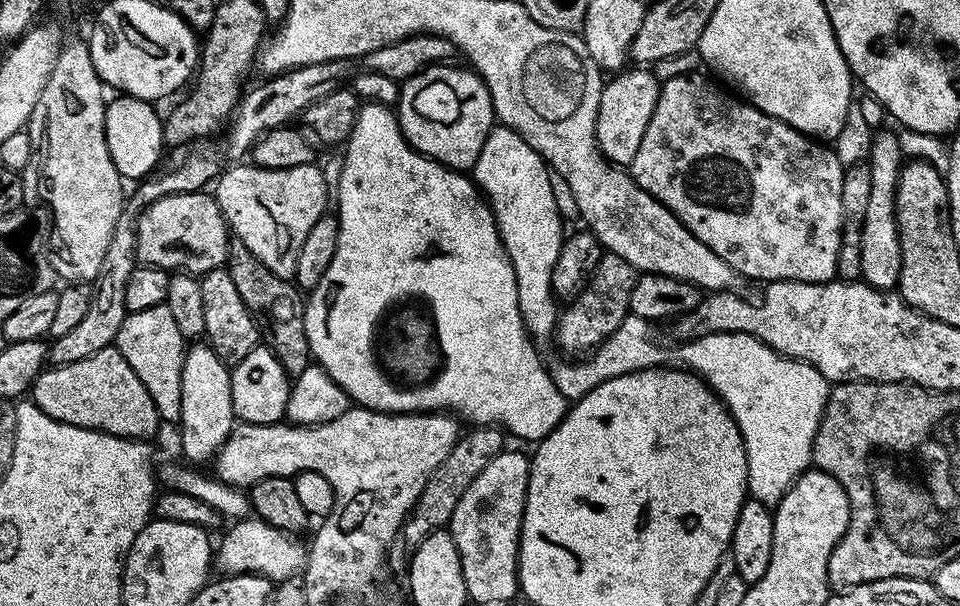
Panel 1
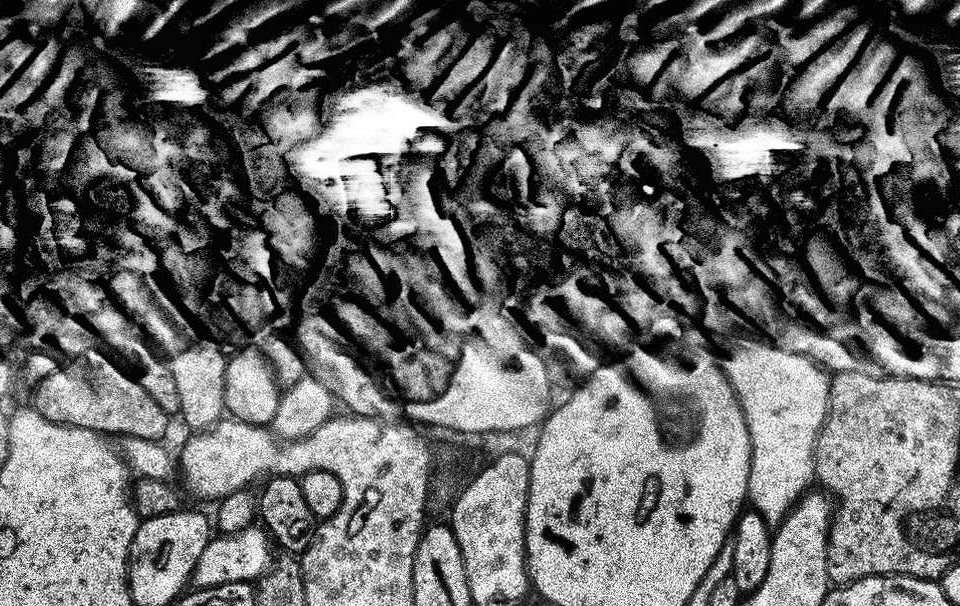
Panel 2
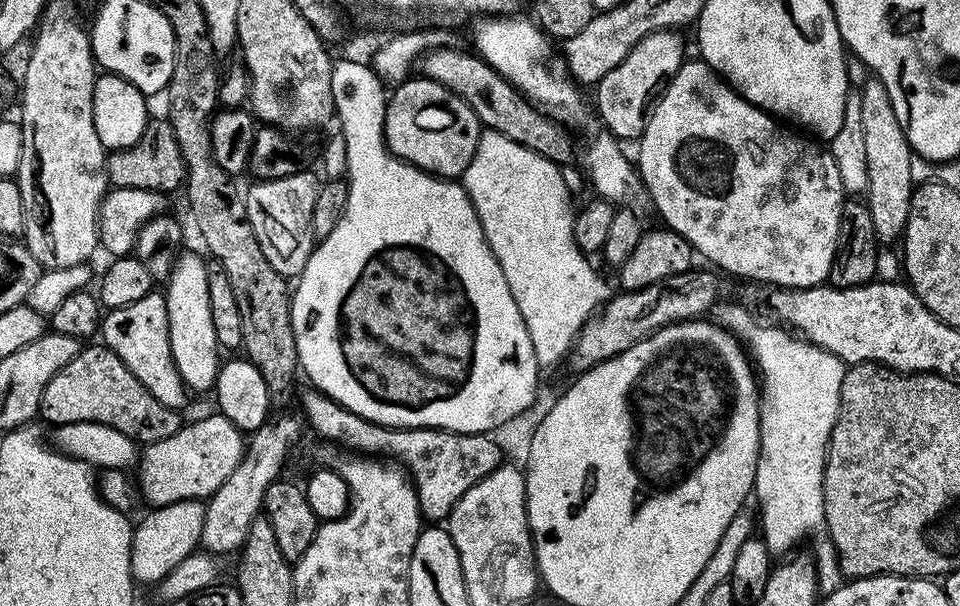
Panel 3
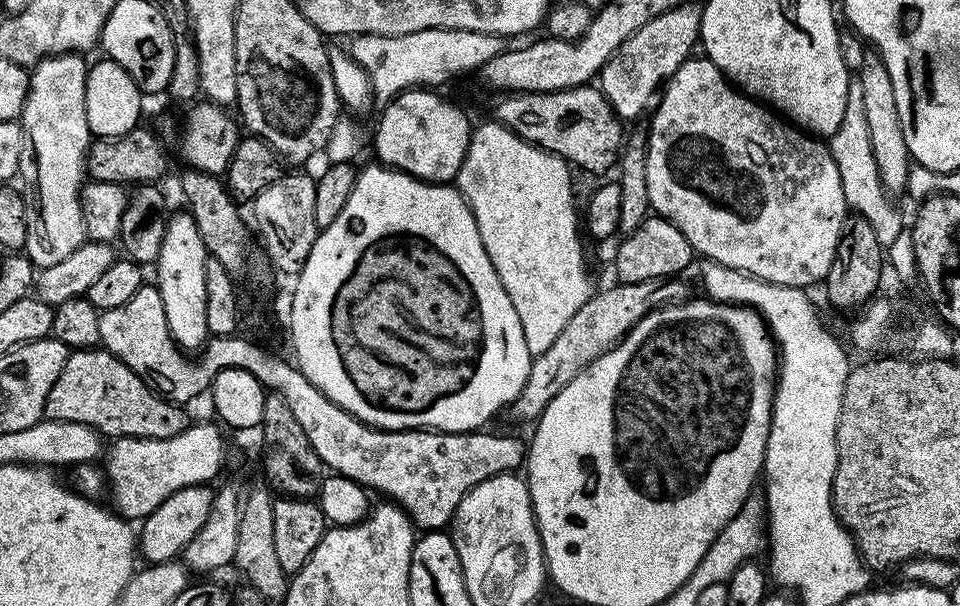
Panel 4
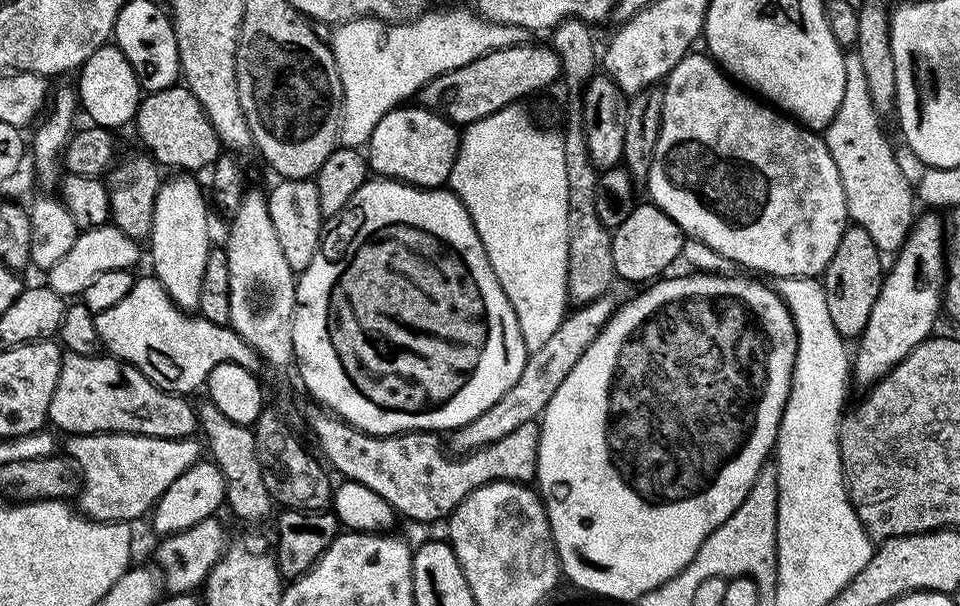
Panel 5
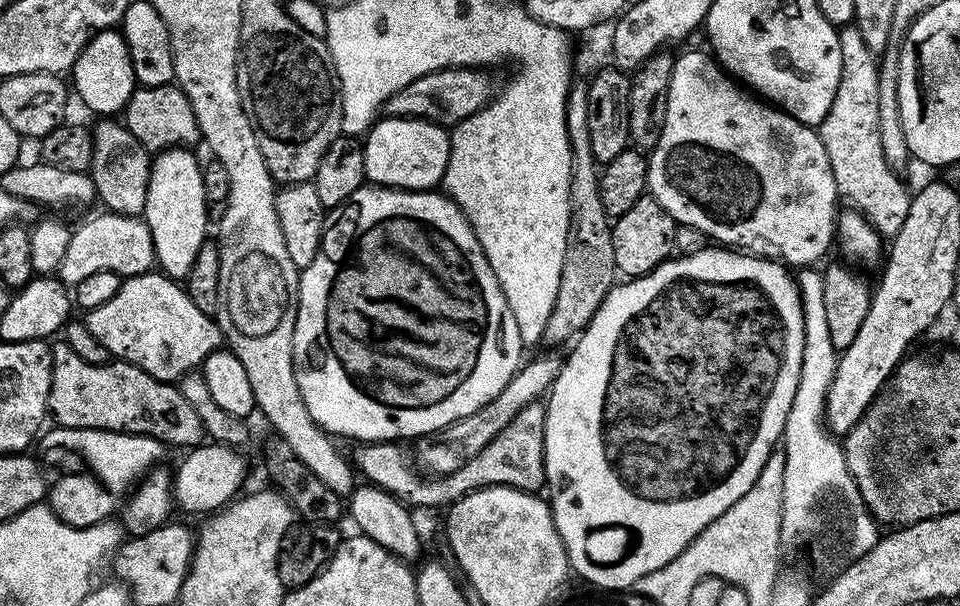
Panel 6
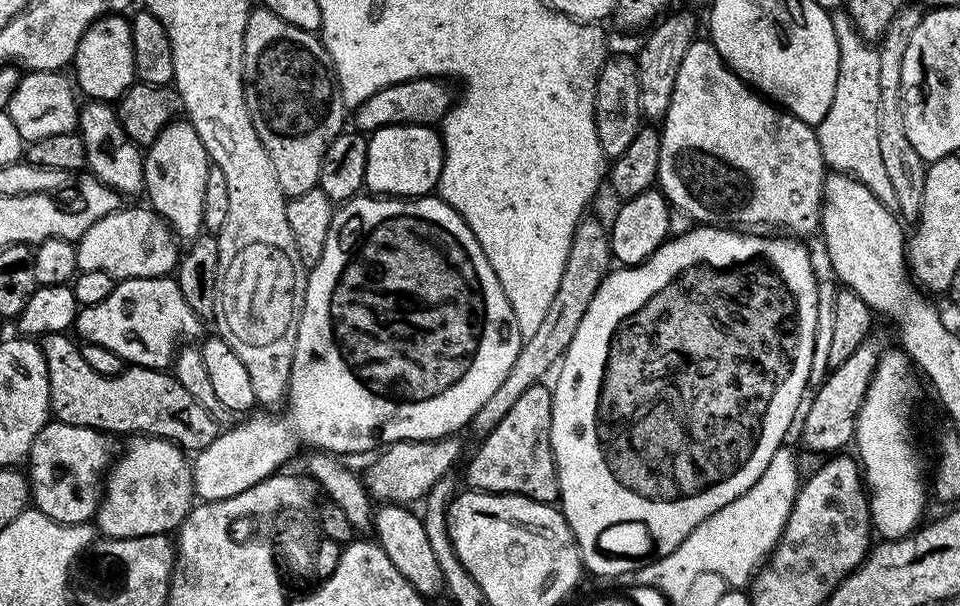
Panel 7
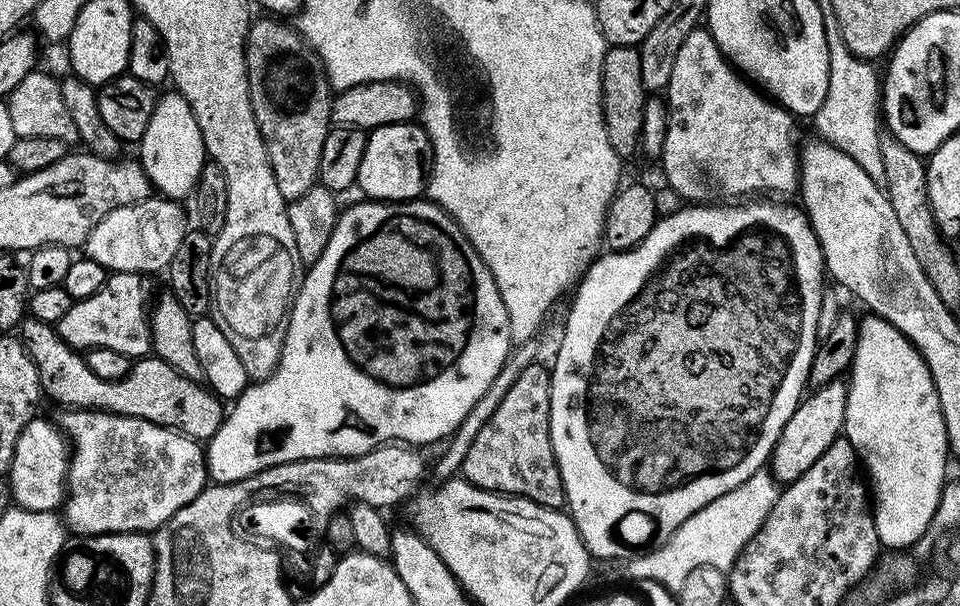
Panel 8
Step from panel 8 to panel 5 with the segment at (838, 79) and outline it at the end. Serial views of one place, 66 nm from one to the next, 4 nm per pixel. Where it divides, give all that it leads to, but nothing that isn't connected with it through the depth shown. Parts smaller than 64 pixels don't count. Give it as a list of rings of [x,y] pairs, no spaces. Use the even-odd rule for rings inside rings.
[[[850,52],[845,55],[844,65],[846,85],[842,104],[824,130],[827,149],[841,175],[849,219],[867,230],[881,253],[894,254],[905,242],[916,219],[916,192],[882,132],[880,114],[874,110],[862,60],[856,53]]]

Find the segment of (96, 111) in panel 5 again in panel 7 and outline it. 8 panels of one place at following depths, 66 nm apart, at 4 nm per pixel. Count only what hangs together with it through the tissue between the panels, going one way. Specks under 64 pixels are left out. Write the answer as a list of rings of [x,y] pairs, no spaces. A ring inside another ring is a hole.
[[[120,14],[101,16],[93,21],[78,42],[74,69],[74,84],[85,97],[105,102],[119,101],[127,88],[136,80],[132,25]]]

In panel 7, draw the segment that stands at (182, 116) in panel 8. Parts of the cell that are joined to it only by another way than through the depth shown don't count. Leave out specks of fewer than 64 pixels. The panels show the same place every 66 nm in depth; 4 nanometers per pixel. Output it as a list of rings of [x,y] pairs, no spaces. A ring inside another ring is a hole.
[[[176,118],[156,135],[154,142],[144,152],[144,192],[152,211],[157,212],[177,237],[191,238],[200,235],[202,222],[202,193],[206,190],[206,174],[210,167],[208,151],[202,146],[202,138],[187,119]]]

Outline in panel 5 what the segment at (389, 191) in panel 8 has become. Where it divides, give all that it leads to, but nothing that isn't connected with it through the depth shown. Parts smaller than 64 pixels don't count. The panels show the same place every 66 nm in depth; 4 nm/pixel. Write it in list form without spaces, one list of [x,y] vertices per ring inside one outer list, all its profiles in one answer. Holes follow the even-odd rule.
[[[397,106],[374,126],[366,145],[367,165],[377,177],[398,180],[418,188],[435,188],[447,185],[450,170],[460,149],[460,132],[445,116],[429,108]]]

